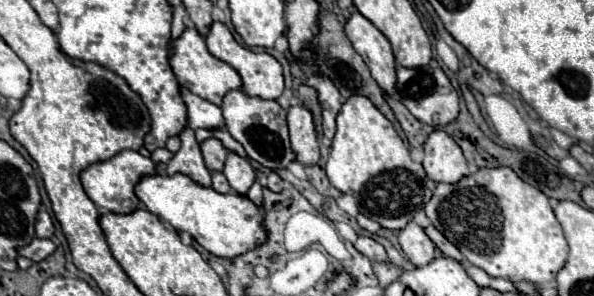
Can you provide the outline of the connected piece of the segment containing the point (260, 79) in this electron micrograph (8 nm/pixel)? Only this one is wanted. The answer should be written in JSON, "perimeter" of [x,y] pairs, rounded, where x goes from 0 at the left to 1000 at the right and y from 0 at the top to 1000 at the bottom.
{"perimeter":[[[359,74],[352,115],[345,122],[345,149],[348,149],[348,169],[382,209],[392,236],[399,236],[399,250],[406,257],[406,304],[416,311],[419,324],[433,324],[433,331],[443,331],[443,338],[466,338],[473,318],[476,318],[476,236],[473,236],[473,216],[449,176],[426,176],[406,149],[396,142],[392,115],[382,101],[379,81],[372,74]]]}

